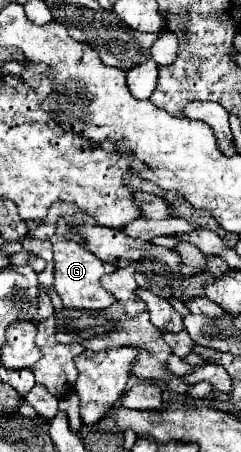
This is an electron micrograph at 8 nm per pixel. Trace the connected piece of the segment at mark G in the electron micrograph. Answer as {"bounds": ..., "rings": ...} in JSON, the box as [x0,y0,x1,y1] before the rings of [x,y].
{"bounds":[51,219,115,311],"rings":[[[57,219],[57,231],[51,237],[53,243],[53,259],[55,259],[55,267],[53,267],[53,287],[57,291],[57,295],[63,301],[63,307],[69,309],[89,309],[89,311],[97,311],[97,309],[107,309],[111,307],[113,295],[107,293],[105,289],[101,289],[99,279],[105,273],[113,273],[115,265],[111,263],[103,263],[101,259],[97,259],[93,253],[89,253],[85,249],[85,245],[81,245],[79,239],[65,239],[65,231],[67,231],[67,223],[63,219]]]}

